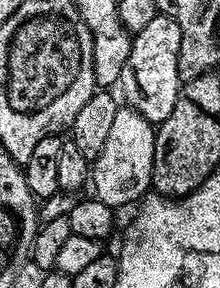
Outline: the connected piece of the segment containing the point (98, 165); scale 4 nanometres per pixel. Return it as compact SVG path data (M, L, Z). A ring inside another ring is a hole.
M127 107L117 108L114 115L114 124L110 127L110 135L102 151L90 165L90 189L93 189L95 200L113 207L139 202L149 192L152 184L152 164L154 163L155 133L153 122L142 119L136 109Z

